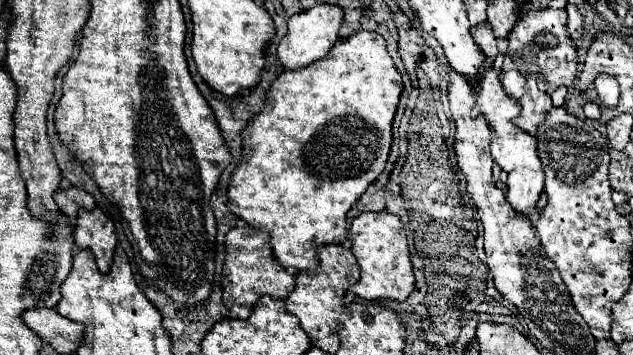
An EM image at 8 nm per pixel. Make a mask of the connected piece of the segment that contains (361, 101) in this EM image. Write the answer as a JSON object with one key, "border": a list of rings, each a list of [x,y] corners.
{"border":[[[359,30],[357,34],[353,34],[351,38],[347,38],[347,42],[337,42],[331,48],[329,56],[325,56],[323,60],[317,60],[315,64],[309,64],[303,70],[285,70],[271,84],[271,90],[265,100],[265,108],[249,124],[249,142],[253,142],[253,144],[249,144],[249,158],[243,158],[243,162],[237,166],[237,170],[231,176],[231,184],[229,184],[229,192],[227,192],[227,196],[229,196],[227,208],[235,216],[249,222],[251,226],[267,228],[267,232],[271,234],[273,252],[285,268],[313,270],[319,266],[317,248],[327,246],[327,244],[343,244],[347,240],[347,212],[361,198],[361,194],[367,190],[367,186],[371,182],[375,182],[377,176],[385,170],[385,162],[387,162],[387,156],[391,150],[391,124],[395,118],[401,90],[403,90],[403,80],[387,52],[383,36],[377,32],[365,32],[365,30]]]}

